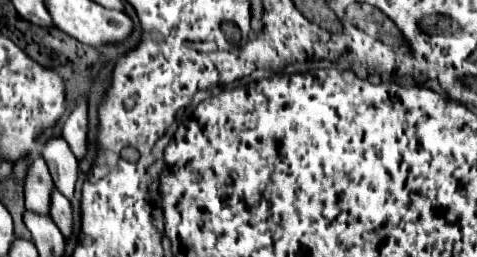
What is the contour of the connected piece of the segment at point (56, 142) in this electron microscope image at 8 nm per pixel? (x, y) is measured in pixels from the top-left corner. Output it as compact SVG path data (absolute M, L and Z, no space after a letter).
M61 136L49 138L41 148L41 156L49 166L55 186L71 200L77 182L77 158L67 142Z

